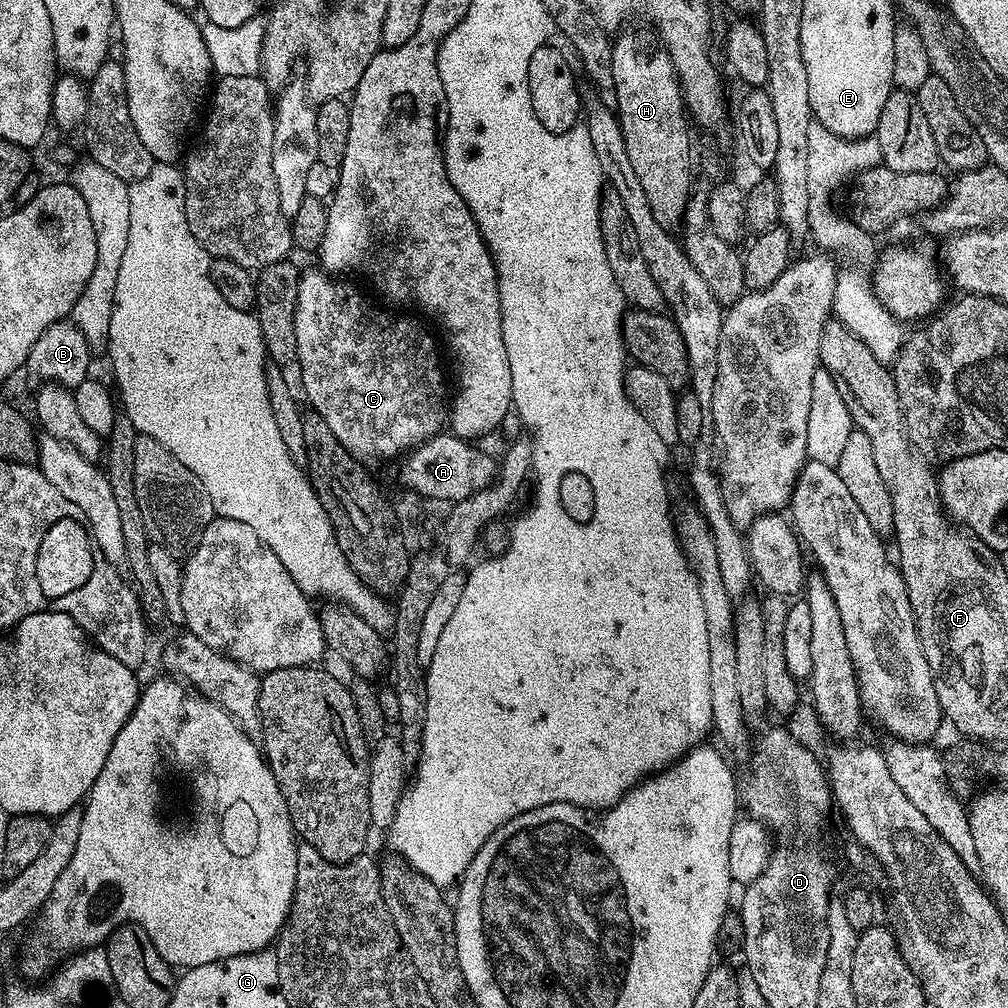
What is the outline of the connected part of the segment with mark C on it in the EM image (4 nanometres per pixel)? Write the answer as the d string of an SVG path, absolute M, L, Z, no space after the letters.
M319 267L312 268L309 272L305 271L298 282L298 306L294 312L294 334L298 337L298 350L296 351L296 360L302 366L302 377L305 383L305 394L307 403L312 403L311 411L317 416L321 416L334 430L334 438L342 442L342 446L348 452L357 457L365 458L369 456L372 460L388 460L391 456L395 458L403 457L405 454L417 448L419 444L424 444L431 436L441 435L442 429L446 424L446 417L450 411L446 403L446 397L449 395L450 388L444 385L444 368L440 365L440 352L436 349L436 340L419 324L419 319L411 320L411 315L400 314L404 316L391 316L388 312L383 312L380 308L375 308L362 293L356 288L351 288L348 284L339 284L327 271Z

